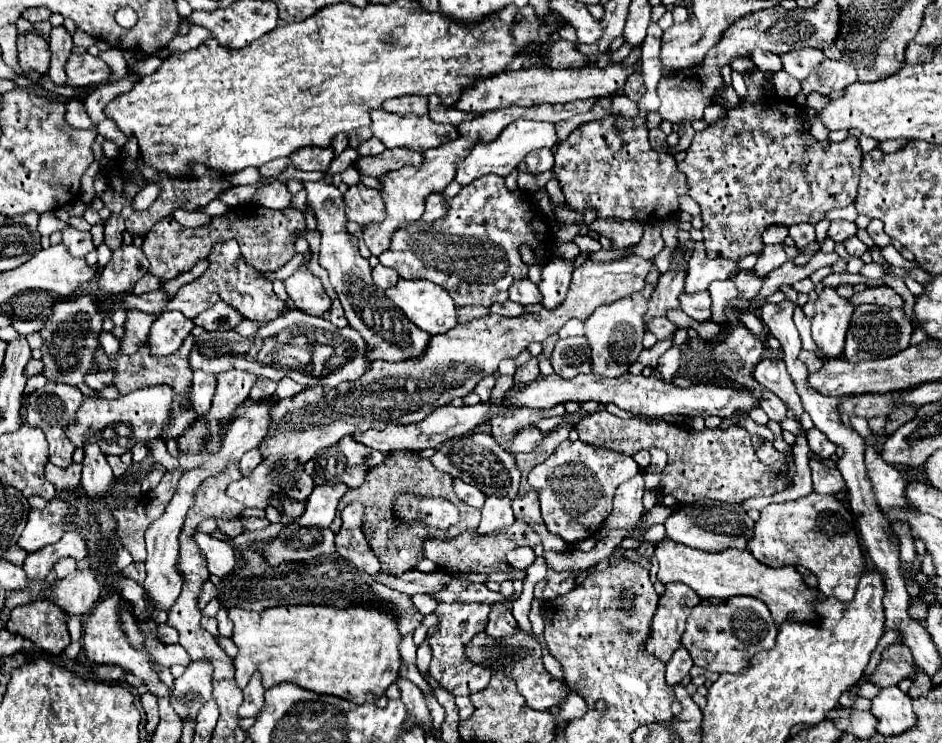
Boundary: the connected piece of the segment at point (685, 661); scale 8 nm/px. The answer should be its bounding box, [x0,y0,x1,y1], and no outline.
[667,646,693,686]

